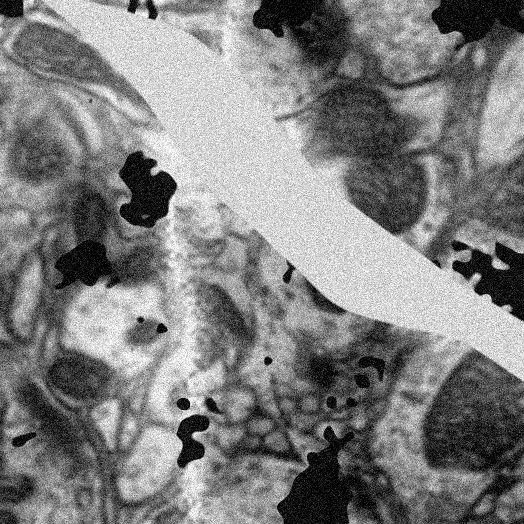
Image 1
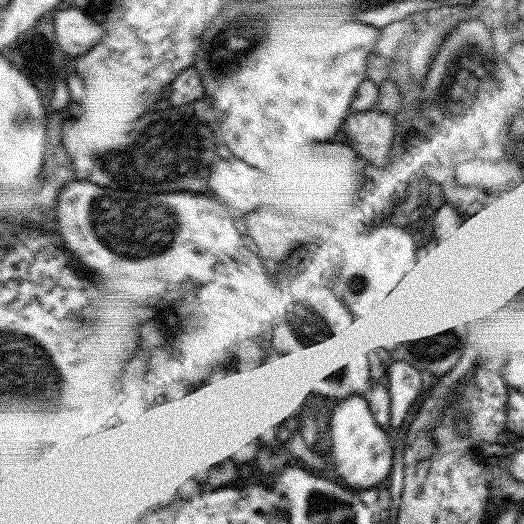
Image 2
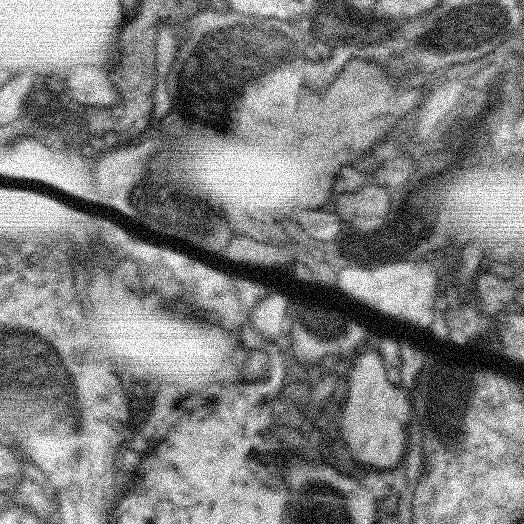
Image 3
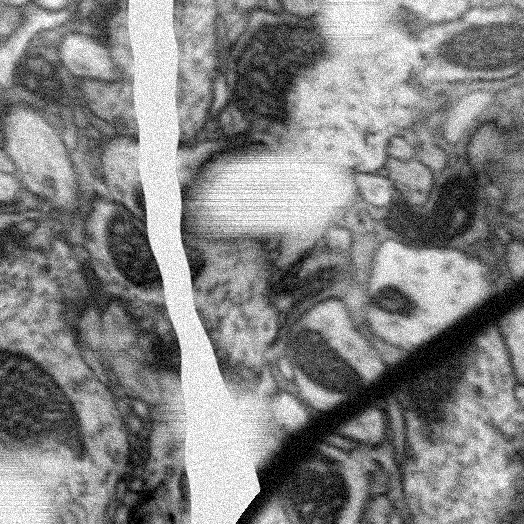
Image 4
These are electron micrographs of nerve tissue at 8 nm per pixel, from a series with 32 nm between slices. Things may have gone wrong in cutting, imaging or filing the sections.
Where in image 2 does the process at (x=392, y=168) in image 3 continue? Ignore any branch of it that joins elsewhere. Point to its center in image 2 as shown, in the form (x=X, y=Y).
(x=389, y=98)

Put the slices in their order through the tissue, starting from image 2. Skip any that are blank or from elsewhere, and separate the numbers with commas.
2, 1, 4, 3

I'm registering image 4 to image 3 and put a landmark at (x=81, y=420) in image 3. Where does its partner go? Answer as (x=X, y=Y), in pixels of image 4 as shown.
(x=85, y=447)

